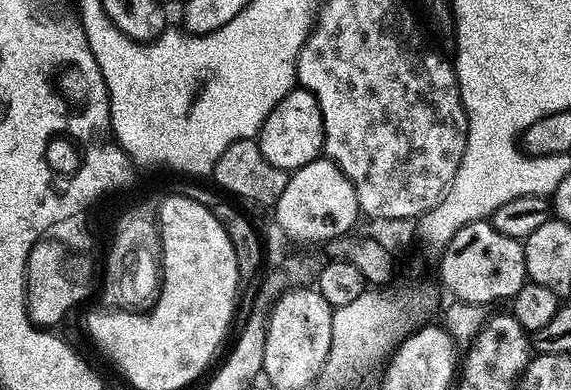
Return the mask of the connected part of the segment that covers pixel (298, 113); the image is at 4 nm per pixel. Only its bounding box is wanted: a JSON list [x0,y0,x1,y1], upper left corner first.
[257,89,323,172]

